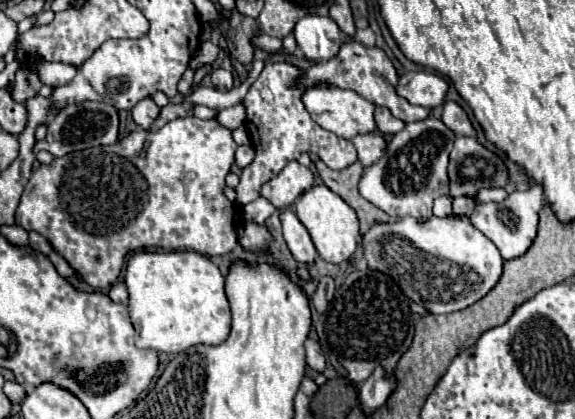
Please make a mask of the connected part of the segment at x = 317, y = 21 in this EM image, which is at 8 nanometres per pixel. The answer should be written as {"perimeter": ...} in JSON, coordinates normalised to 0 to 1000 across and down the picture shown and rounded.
{"perimeter":[[[529,38],[511,62],[511,86],[525,129],[543,148],[581,138],[595,110],[595,76],[570,38]]]}

